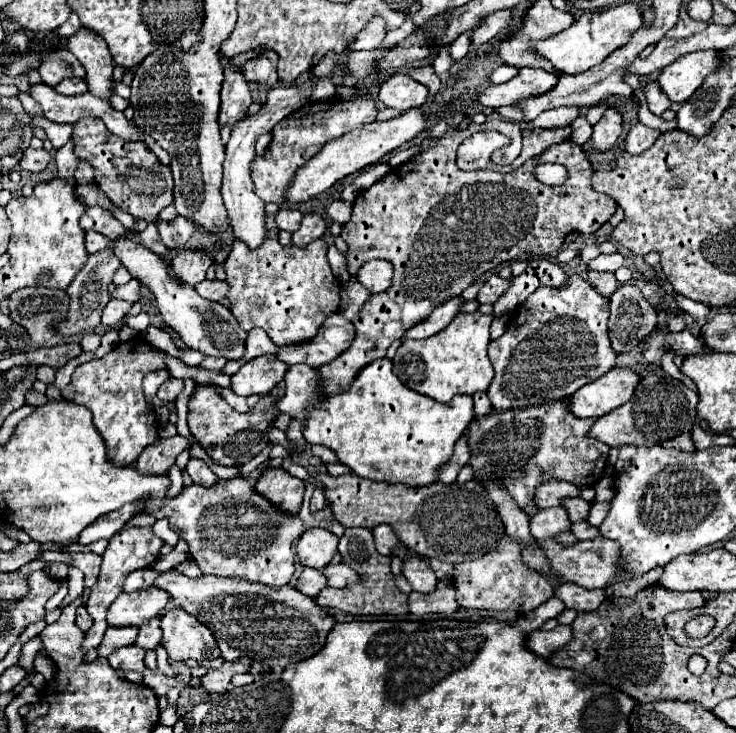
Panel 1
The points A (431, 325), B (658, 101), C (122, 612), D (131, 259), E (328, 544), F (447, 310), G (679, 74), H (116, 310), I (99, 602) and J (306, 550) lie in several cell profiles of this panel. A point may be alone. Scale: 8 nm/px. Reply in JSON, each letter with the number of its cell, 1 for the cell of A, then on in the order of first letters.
{"A":1,"B":2,"C":3,"D":4,"E":5,"F":1,"G":6,"H":7,"I":8,"J":5}

